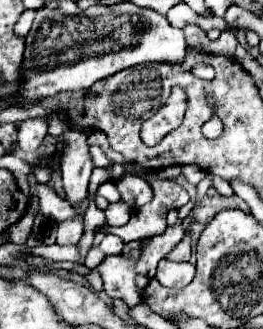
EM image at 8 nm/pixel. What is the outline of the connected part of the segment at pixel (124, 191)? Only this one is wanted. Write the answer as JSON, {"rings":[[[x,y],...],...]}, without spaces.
{"rings":[[[125,176],[125,180],[119,182],[119,192],[121,200],[125,200],[125,204],[131,210],[139,210],[141,206],[149,204],[153,198],[153,188],[137,176]]]}

